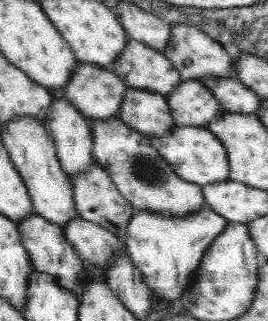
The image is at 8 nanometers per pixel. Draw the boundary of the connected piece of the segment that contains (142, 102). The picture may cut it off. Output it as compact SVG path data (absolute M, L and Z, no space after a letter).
M127 88L118 117L150 140L168 136L176 125L167 98L139 88Z

